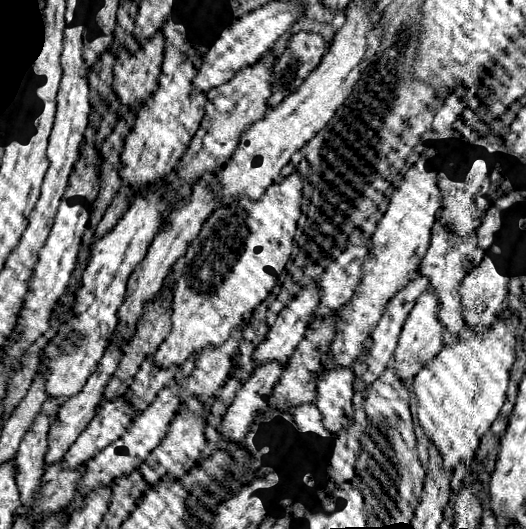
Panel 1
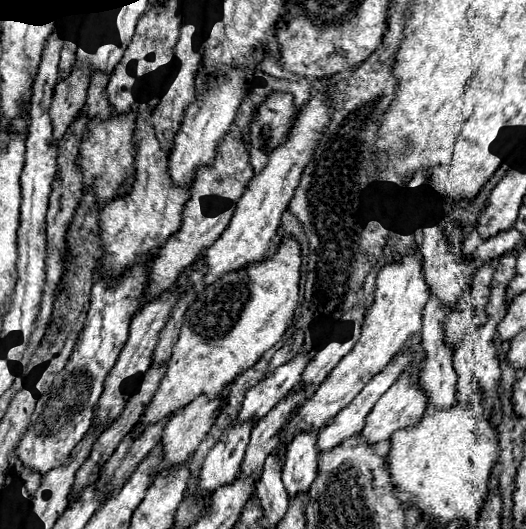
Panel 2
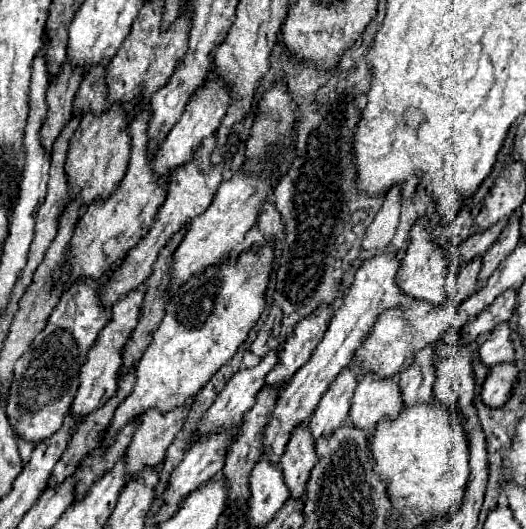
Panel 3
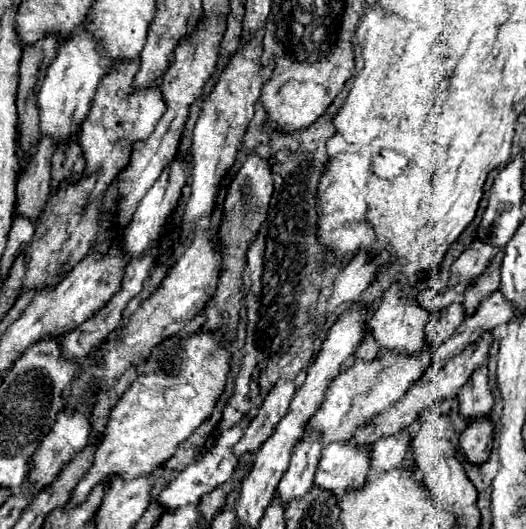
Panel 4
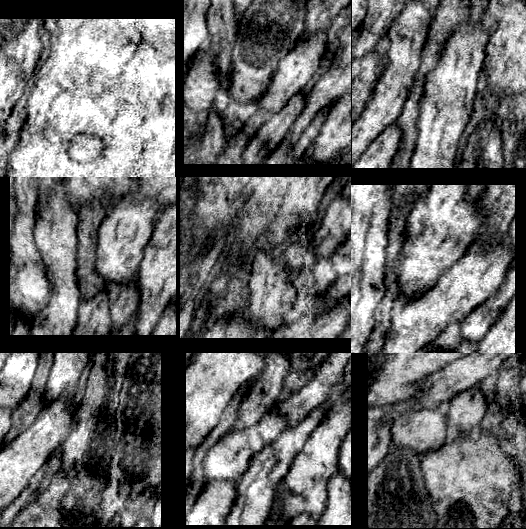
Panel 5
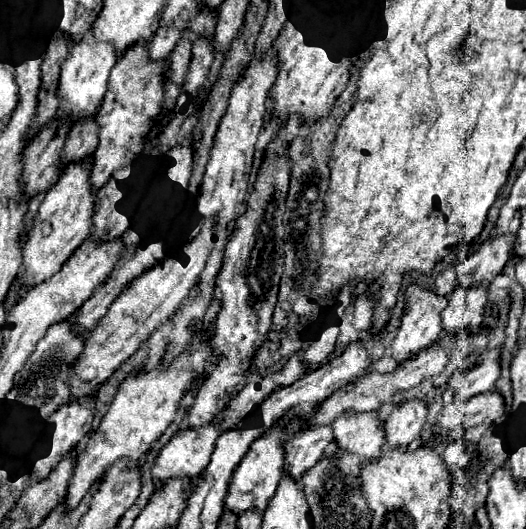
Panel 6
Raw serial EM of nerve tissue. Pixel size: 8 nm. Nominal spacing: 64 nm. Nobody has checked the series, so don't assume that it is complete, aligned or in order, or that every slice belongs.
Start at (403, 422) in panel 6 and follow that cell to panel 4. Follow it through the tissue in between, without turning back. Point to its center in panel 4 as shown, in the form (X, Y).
(389, 452)

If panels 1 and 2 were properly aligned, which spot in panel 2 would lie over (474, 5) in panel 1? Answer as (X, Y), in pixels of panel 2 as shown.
(474, 60)

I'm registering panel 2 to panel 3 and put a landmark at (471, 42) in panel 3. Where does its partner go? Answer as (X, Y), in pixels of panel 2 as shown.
(489, 66)

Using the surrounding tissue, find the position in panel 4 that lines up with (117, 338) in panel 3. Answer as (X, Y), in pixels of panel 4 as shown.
(92, 381)

